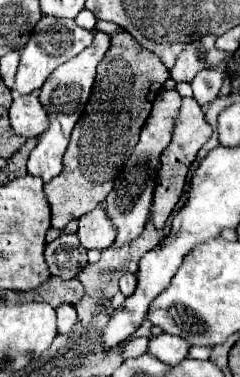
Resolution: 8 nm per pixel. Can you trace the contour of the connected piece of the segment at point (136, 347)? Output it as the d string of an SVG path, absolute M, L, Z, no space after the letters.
M133 338L133 340L129 340L127 344L121 346L121 358L127 360L127 358L137 358L137 356L145 354L147 352L147 344L149 344L147 338Z

